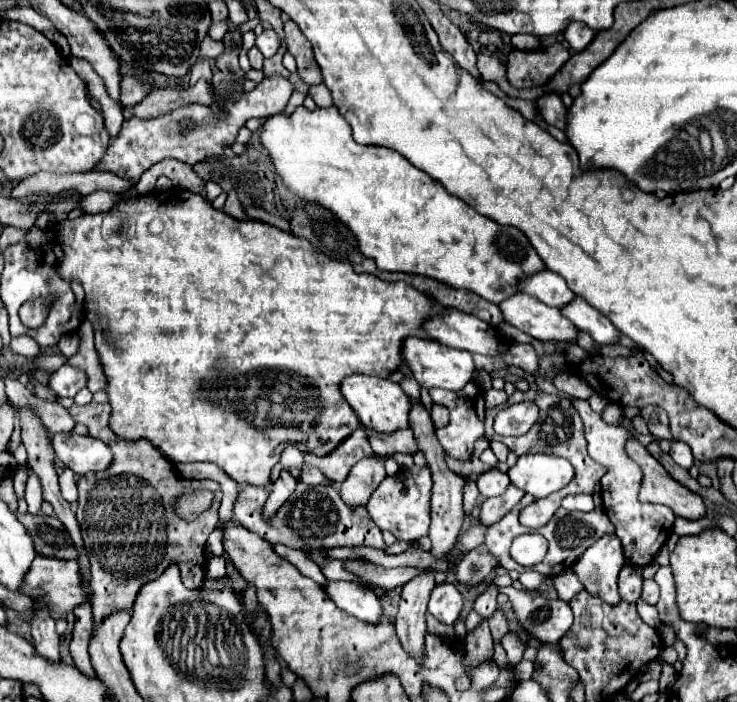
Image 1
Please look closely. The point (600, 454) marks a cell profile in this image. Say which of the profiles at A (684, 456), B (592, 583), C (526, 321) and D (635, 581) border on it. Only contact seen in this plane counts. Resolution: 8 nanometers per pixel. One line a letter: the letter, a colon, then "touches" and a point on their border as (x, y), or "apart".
A: apart
B: touches (621, 546)
C: apart
D: touches (633, 565)

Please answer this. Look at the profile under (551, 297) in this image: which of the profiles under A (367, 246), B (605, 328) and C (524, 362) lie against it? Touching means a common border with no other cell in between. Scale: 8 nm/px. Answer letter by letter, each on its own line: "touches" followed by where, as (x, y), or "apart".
A: touches (528, 275)
B: touches (569, 302)
C: apart

